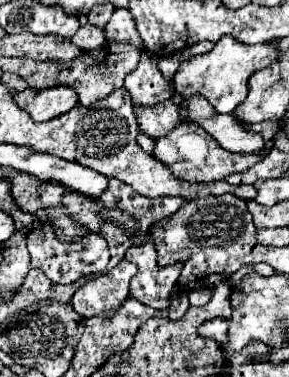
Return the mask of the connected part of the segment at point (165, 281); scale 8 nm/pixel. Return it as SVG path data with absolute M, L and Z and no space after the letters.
M152 242L144 244L142 248L128 248L126 260L138 266L138 272L130 282L130 298L136 298L138 302L156 310L168 308L170 292L180 276L182 264L158 268Z

